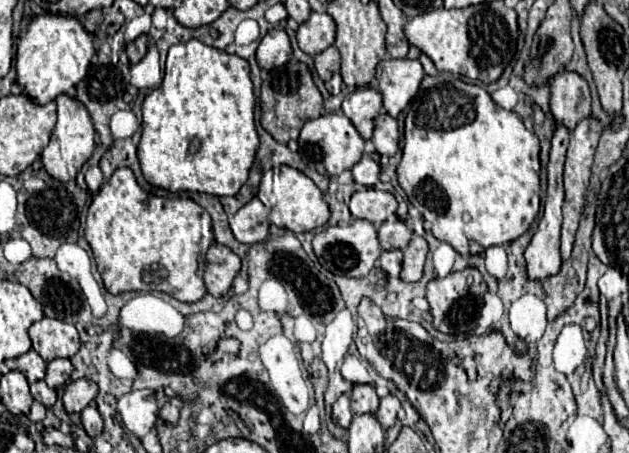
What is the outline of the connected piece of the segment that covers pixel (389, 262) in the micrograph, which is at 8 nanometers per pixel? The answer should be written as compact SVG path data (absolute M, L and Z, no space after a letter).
M387 250L387 252L383 252L379 256L379 268L383 272L387 272L389 276L399 276L401 260L403 260L403 252L401 250Z

